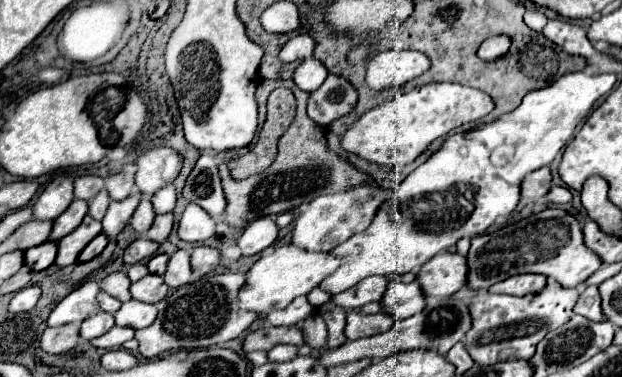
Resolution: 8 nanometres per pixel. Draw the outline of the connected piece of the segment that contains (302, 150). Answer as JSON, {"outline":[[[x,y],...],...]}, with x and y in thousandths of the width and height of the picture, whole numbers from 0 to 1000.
{"outline":[[[421,212],[421,223],[415,228],[410,244],[412,265],[415,265],[415,340],[412,363],[405,377],[384,395],[384,414],[400,403],[415,374],[415,355],[428,316],[428,276],[434,244],[441,233],[460,228],[473,244],[476,265],[479,265],[479,292],[476,292],[476,313],[469,324],[469,334],[453,355],[450,377],[447,377],[447,419],[437,430],[437,440],[431,451],[424,451],[421,462],[408,462],[395,477],[376,477],[367,456],[367,419],[363,403],[350,408],[354,430],[354,472],[357,472],[357,499],[367,531],[363,546],[363,589],[376,605],[395,605],[395,594],[402,594],[405,584],[415,584],[421,573],[431,568],[453,568],[463,562],[469,552],[479,552],[479,541],[498,536],[514,515],[527,509],[527,488],[531,488],[531,515],[537,509],[553,509],[566,493],[579,493],[592,477],[592,462],[579,456],[576,446],[569,446],[556,419],[537,408],[527,398],[527,377],[524,377],[524,340],[502,324],[492,302],[492,271],[495,271],[495,244],[486,244],[476,233],[476,223],[469,212],[441,212],[441,223],[428,223],[428,212]]]}

